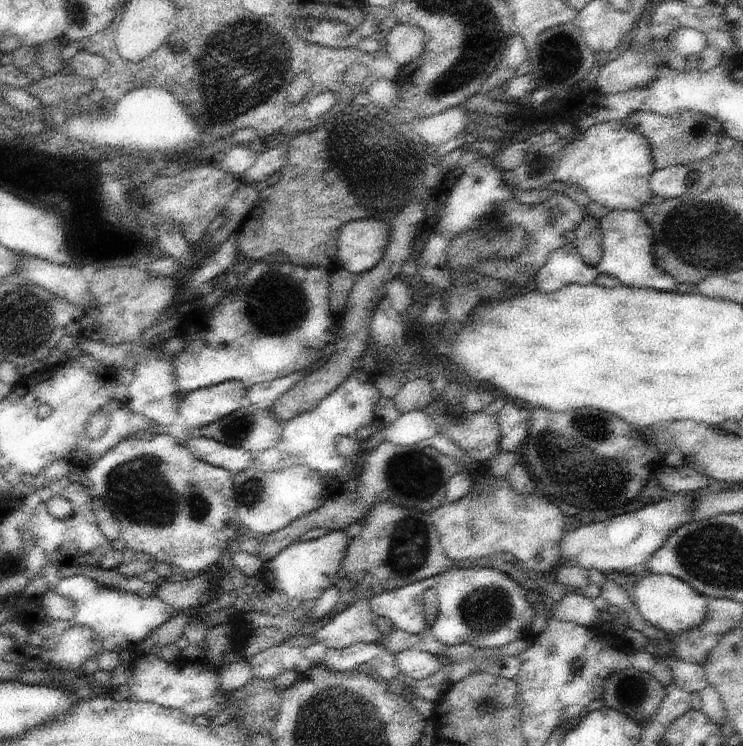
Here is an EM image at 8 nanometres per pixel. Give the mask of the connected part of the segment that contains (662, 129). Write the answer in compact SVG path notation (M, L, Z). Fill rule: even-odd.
M640 111L621 122L626 128L642 134L650 142L656 170L667 166L689 165L709 159L718 152L720 138L724 134L722 124L718 120L694 111L682 112L672 118L650 111Z

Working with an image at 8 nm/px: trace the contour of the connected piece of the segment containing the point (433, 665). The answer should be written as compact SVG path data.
M415 648L402 650L395 654L395 658L402 677L410 677L414 680L422 680L436 674L443 665L437 655Z

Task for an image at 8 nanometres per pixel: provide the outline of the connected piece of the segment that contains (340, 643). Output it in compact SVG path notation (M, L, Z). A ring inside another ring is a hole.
M359 595L350 606L338 608L337 615L325 626L320 624L311 635L316 643L326 644L328 648L348 648L360 641L380 645L383 634L378 630L369 599Z

